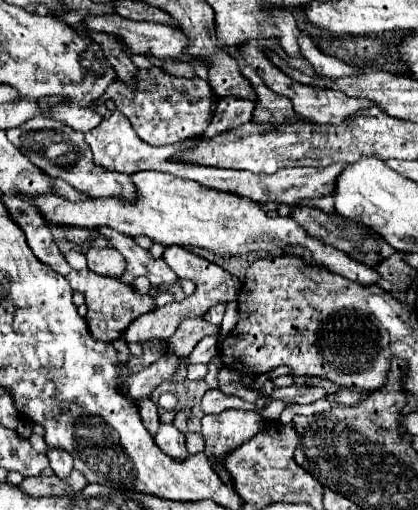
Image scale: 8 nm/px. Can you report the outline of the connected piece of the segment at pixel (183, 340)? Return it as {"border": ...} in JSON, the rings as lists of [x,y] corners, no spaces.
{"border":[[[185,319],[168,339],[168,350],[175,353],[179,359],[187,357],[197,345],[197,341],[207,335],[219,335],[219,325],[213,325],[205,319]]]}

